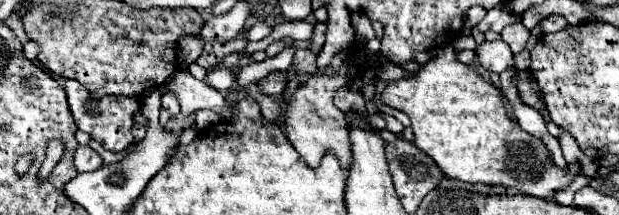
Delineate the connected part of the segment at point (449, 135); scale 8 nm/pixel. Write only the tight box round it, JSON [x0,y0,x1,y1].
[381,45,581,199]

